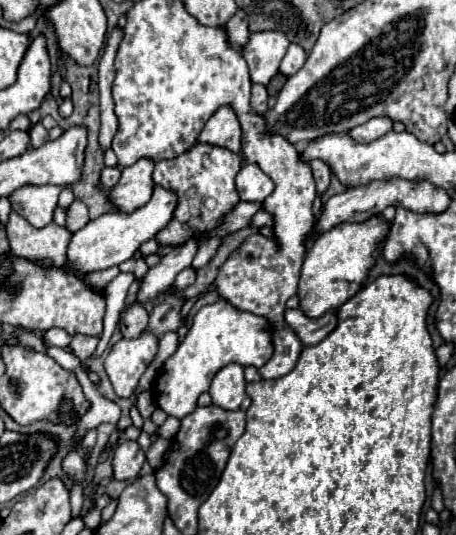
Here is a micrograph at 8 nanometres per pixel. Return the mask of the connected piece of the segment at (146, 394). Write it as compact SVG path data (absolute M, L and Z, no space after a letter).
M141 391L141 393L137 393L137 409L139 409L139 413L141 413L143 419L151 417L151 413L157 409L157 403L155 403L151 391Z

